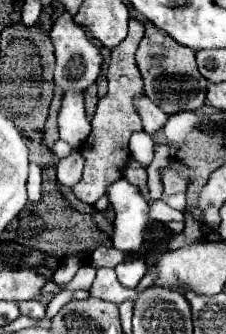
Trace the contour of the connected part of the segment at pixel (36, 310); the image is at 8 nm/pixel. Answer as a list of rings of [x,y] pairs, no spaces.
[[[39,300],[19,302],[19,310],[21,310],[21,314],[31,316],[31,318],[43,318],[45,316],[45,304],[41,304]]]

